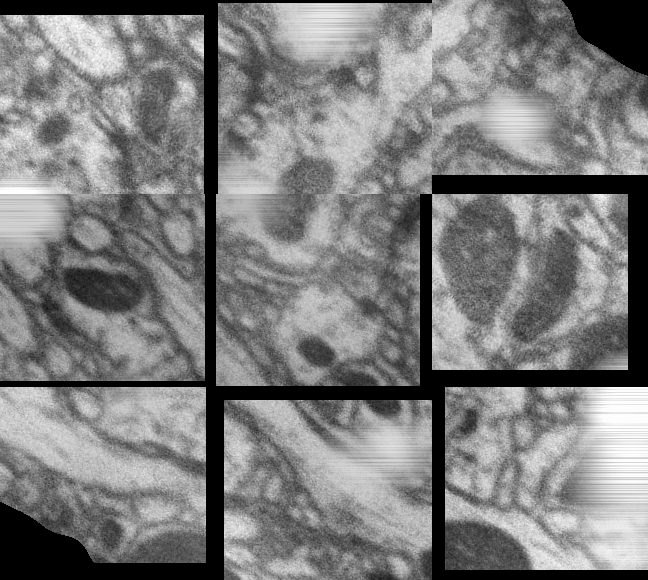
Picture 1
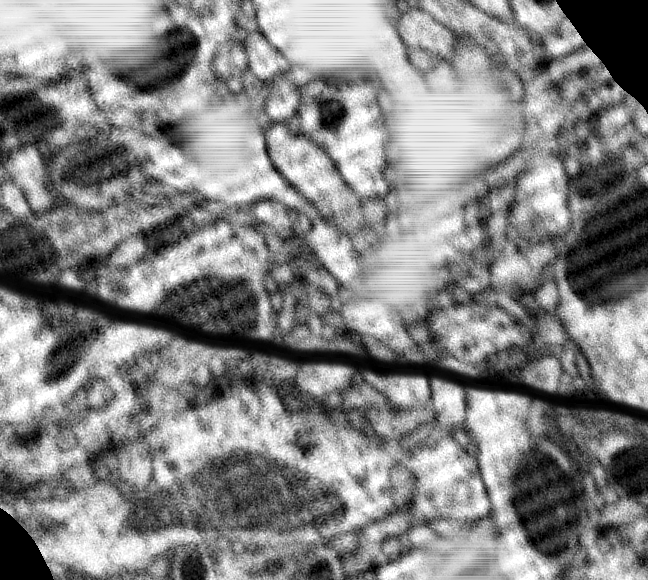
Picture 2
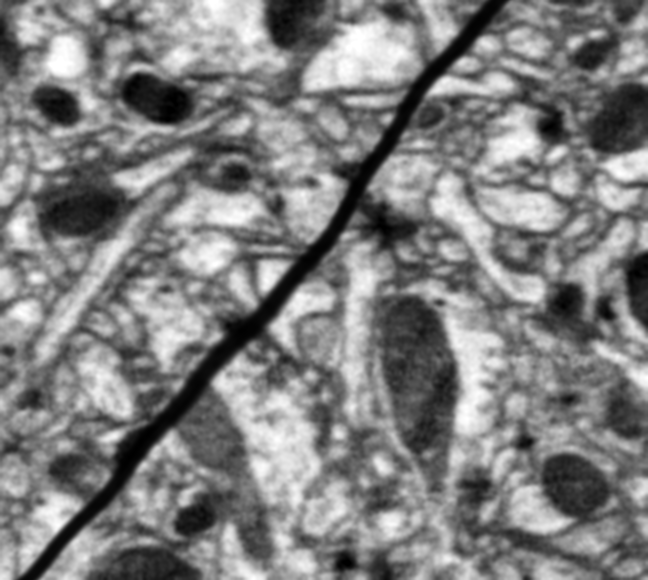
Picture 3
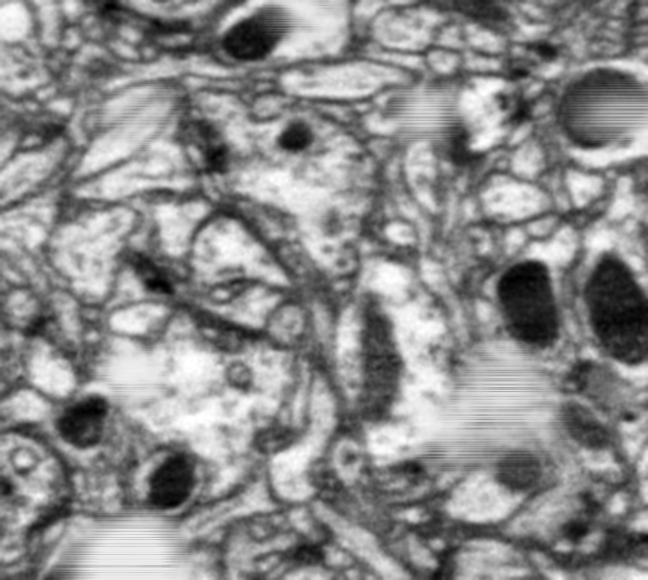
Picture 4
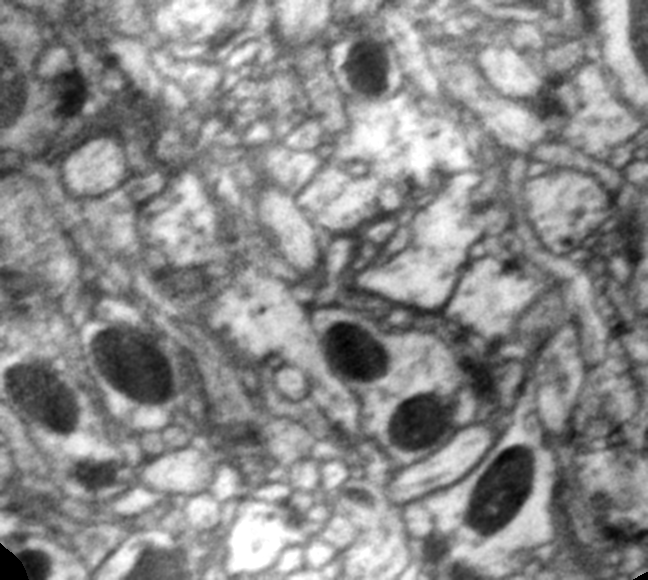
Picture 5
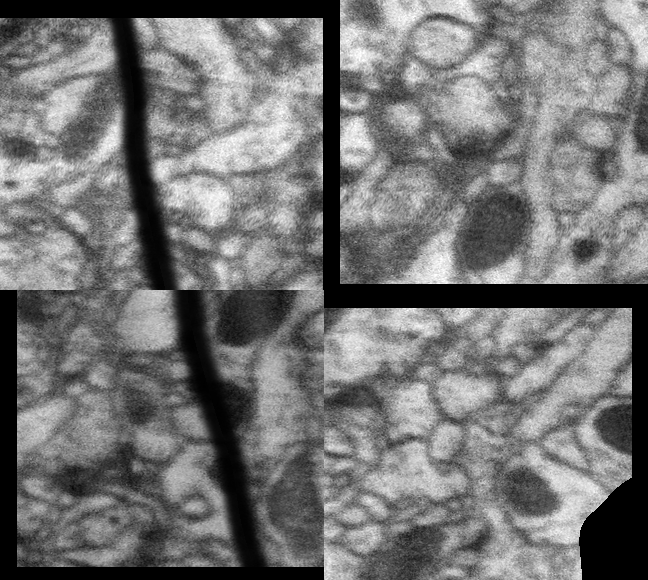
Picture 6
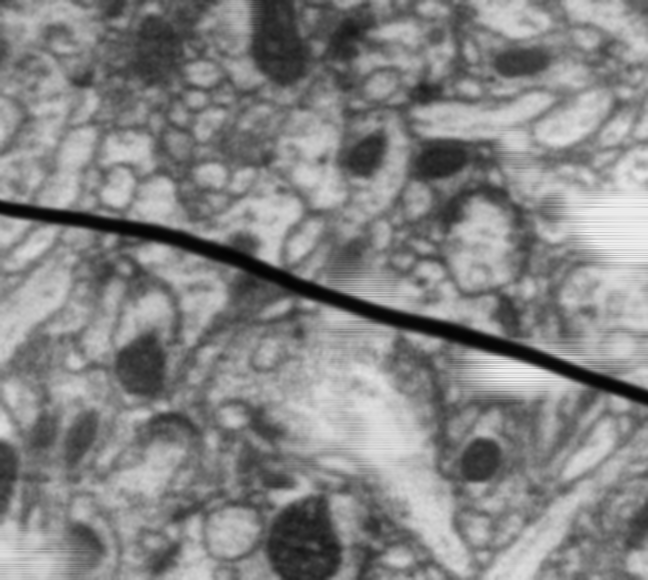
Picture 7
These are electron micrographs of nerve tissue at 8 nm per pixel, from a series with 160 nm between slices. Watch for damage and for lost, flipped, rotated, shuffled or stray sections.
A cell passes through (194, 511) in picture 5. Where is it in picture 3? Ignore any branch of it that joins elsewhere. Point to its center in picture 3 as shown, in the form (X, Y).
(566, 182)

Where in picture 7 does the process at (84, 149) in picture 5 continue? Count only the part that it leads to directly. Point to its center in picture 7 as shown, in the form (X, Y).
(232, 531)

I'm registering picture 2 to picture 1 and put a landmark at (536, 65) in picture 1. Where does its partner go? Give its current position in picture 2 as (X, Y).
(56, 498)

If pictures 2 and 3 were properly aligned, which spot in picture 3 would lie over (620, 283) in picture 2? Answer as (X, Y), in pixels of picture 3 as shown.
(262, 14)

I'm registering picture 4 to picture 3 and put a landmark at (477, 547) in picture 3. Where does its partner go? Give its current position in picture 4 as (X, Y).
(423, 532)

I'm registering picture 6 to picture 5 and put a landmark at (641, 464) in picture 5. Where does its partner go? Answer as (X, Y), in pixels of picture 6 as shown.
(73, 508)

